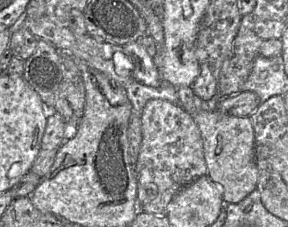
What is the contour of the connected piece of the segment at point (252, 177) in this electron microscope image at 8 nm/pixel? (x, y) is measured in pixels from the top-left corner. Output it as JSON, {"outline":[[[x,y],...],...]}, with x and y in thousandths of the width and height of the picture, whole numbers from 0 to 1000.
{"outline":[[[667,379],[622,383],[615,405],[622,463],[667,507],[694,573],[722,780],[767,819],[781,890],[830,894],[892,824],[896,797],[885,604],[868,520],[799,511],[757,485],[681,489]]]}

